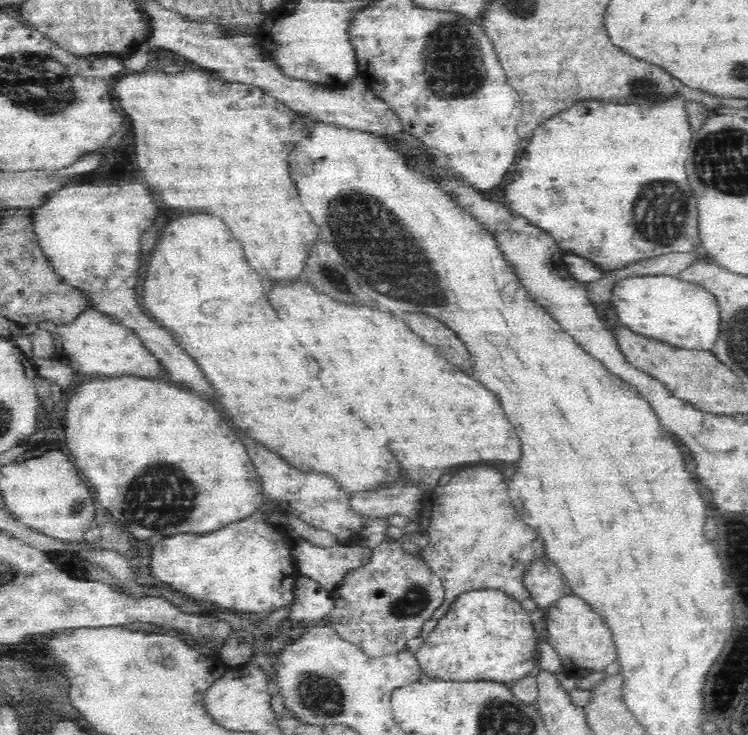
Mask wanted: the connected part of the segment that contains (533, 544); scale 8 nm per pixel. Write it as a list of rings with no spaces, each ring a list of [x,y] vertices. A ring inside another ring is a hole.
[[[470,468],[464,472],[458,472],[450,484],[436,486],[428,496],[421,497],[423,501],[420,520],[418,520],[420,532],[429,538],[429,543],[418,552],[421,560],[433,574],[442,579],[445,588],[445,600],[442,606],[434,612],[436,620],[440,620],[448,614],[450,606],[456,602],[460,594],[474,590],[496,590],[508,595],[509,598],[522,603],[531,598],[525,590],[521,576],[530,568],[530,562],[534,558],[545,555],[542,539],[536,536],[536,532],[524,524],[510,502],[508,488],[502,480],[502,474],[494,468]]]

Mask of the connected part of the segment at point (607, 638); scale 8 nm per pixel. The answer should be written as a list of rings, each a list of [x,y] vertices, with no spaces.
[[[566,593],[560,600],[545,610],[548,627],[548,643],[558,652],[565,671],[574,677],[580,677],[604,669],[616,660],[616,650],[612,648],[612,633],[605,627],[604,621],[596,612],[592,612],[584,600]]]

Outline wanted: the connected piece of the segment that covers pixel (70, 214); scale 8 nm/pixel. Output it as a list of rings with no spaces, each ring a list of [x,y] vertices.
[[[88,184],[88,186],[74,186],[74,188],[60,188],[60,190],[56,190],[54,194],[50,193],[48,195],[48,200],[45,200],[42,203],[40,208],[36,208],[36,210],[31,209],[32,212],[32,226],[34,226],[33,234],[36,234],[36,240],[38,242],[38,246],[40,246],[40,250],[42,250],[41,254],[48,258],[47,263],[51,266],[52,270],[54,270],[54,274],[58,274],[60,278],[62,278],[62,282],[64,284],[68,284],[68,286],[72,286],[72,288],[78,288],[86,298],[88,298],[88,302],[90,302],[90,309],[101,312],[112,320],[118,320],[122,326],[126,328],[130,328],[134,331],[134,334],[143,342],[143,345],[152,352],[152,354],[162,363],[162,366],[168,374],[170,374],[170,378],[174,380],[174,382],[182,382],[184,384],[184,389],[186,390],[196,390],[202,394],[202,392],[208,392],[208,394],[212,394],[212,390],[208,388],[208,384],[204,384],[204,378],[200,376],[200,370],[196,368],[196,364],[194,364],[194,360],[190,360],[188,358],[188,354],[180,348],[180,346],[176,346],[174,344],[174,340],[172,340],[172,336],[162,328],[162,326],[158,326],[154,320],[150,320],[146,314],[144,314],[144,310],[142,310],[142,306],[138,306],[138,292],[136,292],[136,284],[138,284],[138,272],[140,272],[140,266],[142,266],[142,250],[140,250],[140,238],[142,238],[142,234],[144,234],[144,230],[154,222],[154,216],[156,216],[156,204],[152,202],[152,196],[150,196],[150,192],[146,190],[146,186],[142,186],[142,184],[126,184],[126,186],[94,186],[94,184]]]

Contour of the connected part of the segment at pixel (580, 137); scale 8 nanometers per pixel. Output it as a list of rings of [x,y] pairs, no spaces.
[[[680,94],[654,104],[586,100],[536,128],[518,160],[516,176],[506,188],[504,199],[512,212],[546,230],[562,250],[592,261],[603,271],[667,252],[699,251],[696,198],[692,196],[692,188],[686,186],[684,170],[690,140],[690,114]]]

